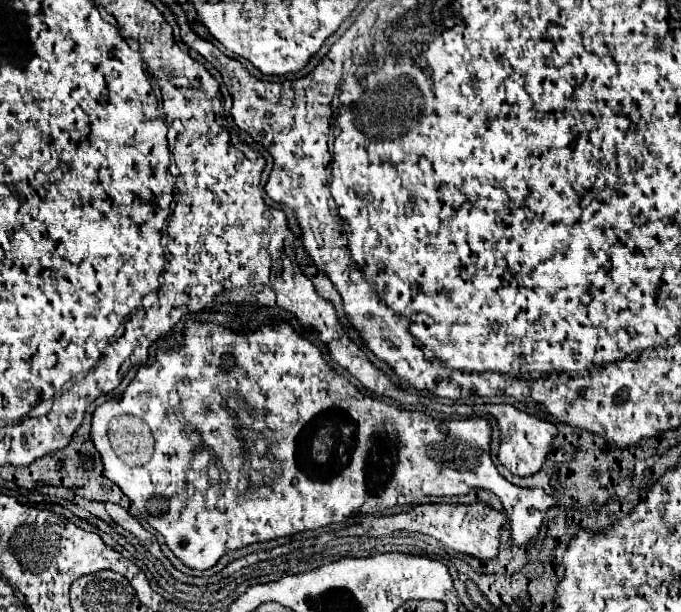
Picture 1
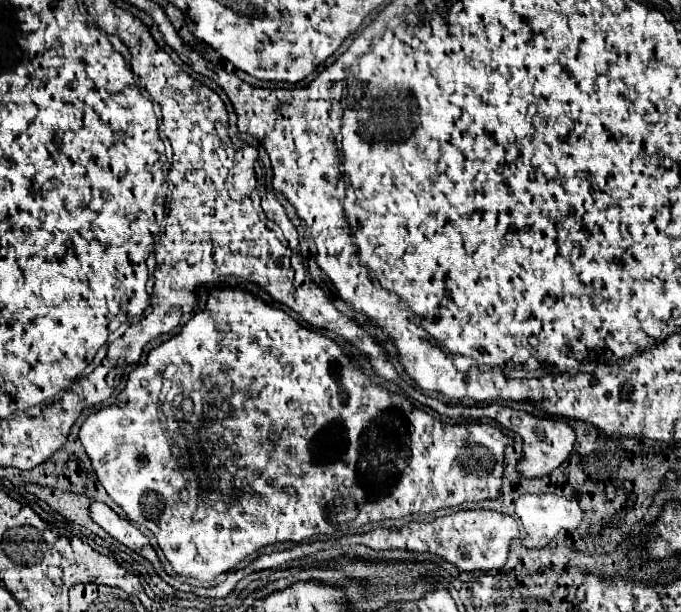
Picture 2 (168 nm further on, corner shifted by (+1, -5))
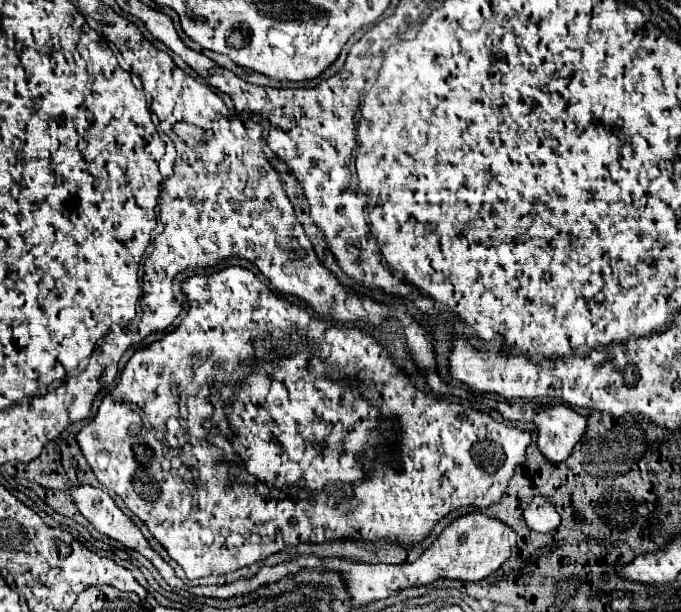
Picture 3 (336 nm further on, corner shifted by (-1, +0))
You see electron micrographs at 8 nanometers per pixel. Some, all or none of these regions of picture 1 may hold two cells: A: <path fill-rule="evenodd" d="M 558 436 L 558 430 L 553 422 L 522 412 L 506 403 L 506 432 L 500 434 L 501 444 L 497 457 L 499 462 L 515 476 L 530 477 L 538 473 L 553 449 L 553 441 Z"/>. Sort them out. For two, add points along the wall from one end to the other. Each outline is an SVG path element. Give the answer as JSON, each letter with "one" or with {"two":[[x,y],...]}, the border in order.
{"A":"one"}

